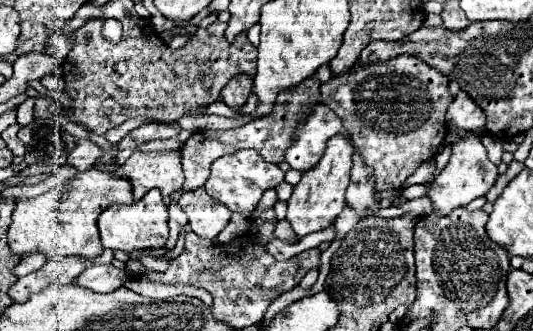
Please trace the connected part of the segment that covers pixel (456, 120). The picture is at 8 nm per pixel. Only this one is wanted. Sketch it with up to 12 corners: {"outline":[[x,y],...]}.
{"outline":[[458,92],[448,108],[450,128],[474,130],[486,114],[466,92]]}

